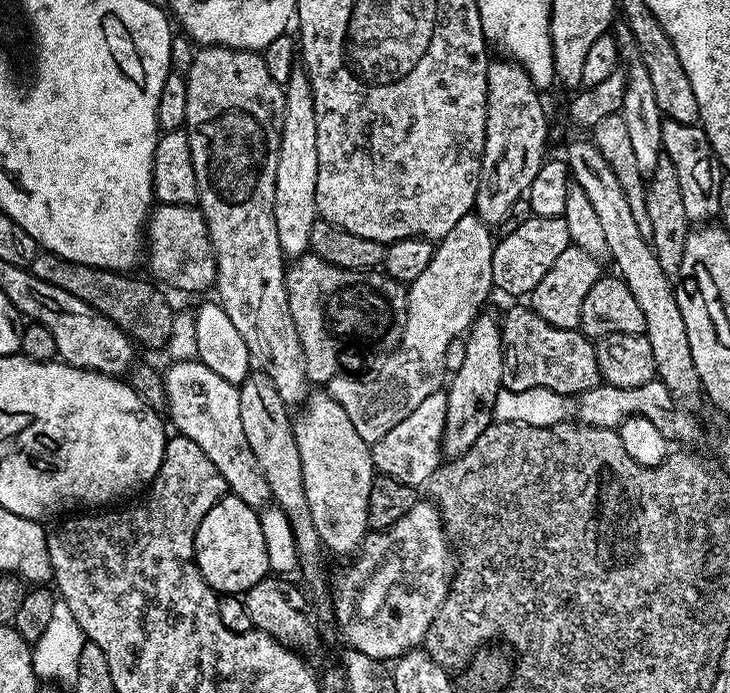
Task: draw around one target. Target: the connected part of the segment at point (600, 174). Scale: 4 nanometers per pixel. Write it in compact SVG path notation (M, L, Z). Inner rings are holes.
M590 138L574 141L568 148L566 159L571 179L578 186L582 186L582 190L586 190L586 199L590 202L592 209L596 211L598 223L601 224L604 237L606 237L608 256L616 263L615 271L620 279L626 282L626 286L630 286L630 294L634 294L642 314L646 317L644 335L648 337L650 346L654 349L657 377L677 398L688 398L684 396L699 393L701 391L700 379L698 370L694 370L694 358L690 358L690 338L686 338L686 322L682 322L682 310L678 310L676 289L673 281L662 270L649 237L644 236L642 230L638 230L638 221L635 220L634 213L630 210L630 202L622 190L622 182L618 182L614 170L610 170L610 162L606 162L606 158L602 158L602 150L598 150L598 146Z

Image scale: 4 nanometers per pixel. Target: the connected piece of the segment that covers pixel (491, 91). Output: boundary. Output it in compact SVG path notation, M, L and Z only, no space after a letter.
M496 58L489 63L486 142L474 209L475 215L486 225L498 225L511 214L514 202L527 193L530 182L534 182L534 174L538 174L545 162L548 116L540 96L520 64L507 58Z

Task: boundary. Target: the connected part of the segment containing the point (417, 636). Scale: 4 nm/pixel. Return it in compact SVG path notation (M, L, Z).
M424 498L417 499L415 506L402 514L402 518L398 518L392 528L369 531L352 562L352 568L346 569L334 580L336 620L340 623L345 638L352 643L349 645L355 651L370 654L370 658L381 662L395 661L405 652L419 649L423 645L426 630L430 629L430 622L433 622L438 614L448 588L452 585L452 577L456 574L458 563L435 504Z

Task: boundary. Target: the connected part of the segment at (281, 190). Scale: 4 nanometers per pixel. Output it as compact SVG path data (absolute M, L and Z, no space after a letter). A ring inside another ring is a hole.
M292 72L290 82L283 85L283 89L284 117L280 123L278 178L274 182L274 222L278 226L278 242L285 257L295 258L309 251L310 226L314 226L318 218L318 122L314 118L314 94L307 72Z

